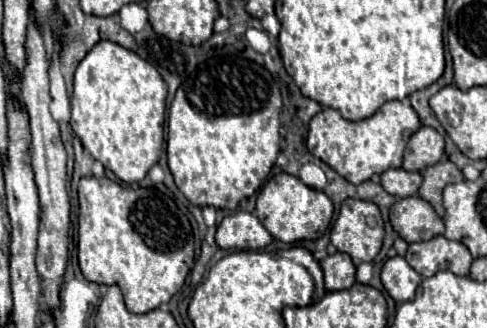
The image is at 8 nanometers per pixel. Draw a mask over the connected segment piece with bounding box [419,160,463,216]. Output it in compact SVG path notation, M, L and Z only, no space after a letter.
M441 160L423 172L423 184L419 188L419 196L435 208L437 216L443 216L445 210L441 204L441 192L447 184L461 182L461 180L463 180L461 170L451 160Z

